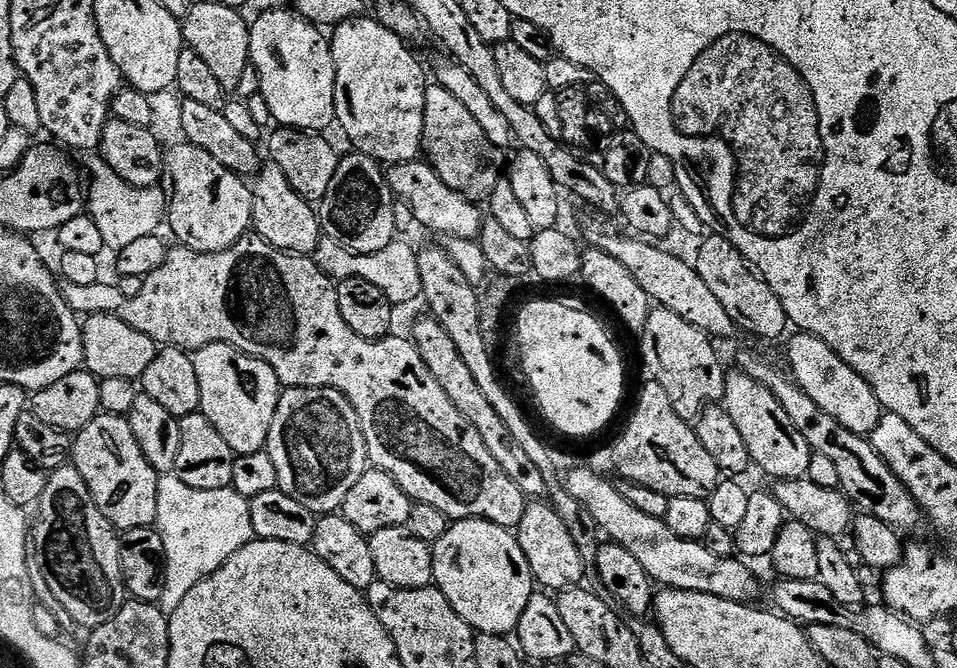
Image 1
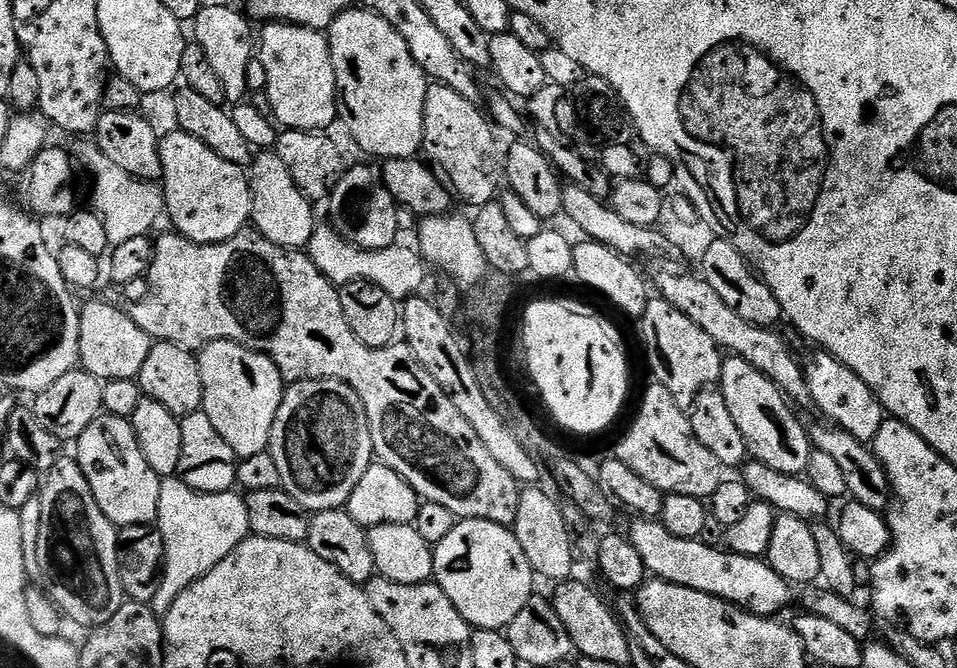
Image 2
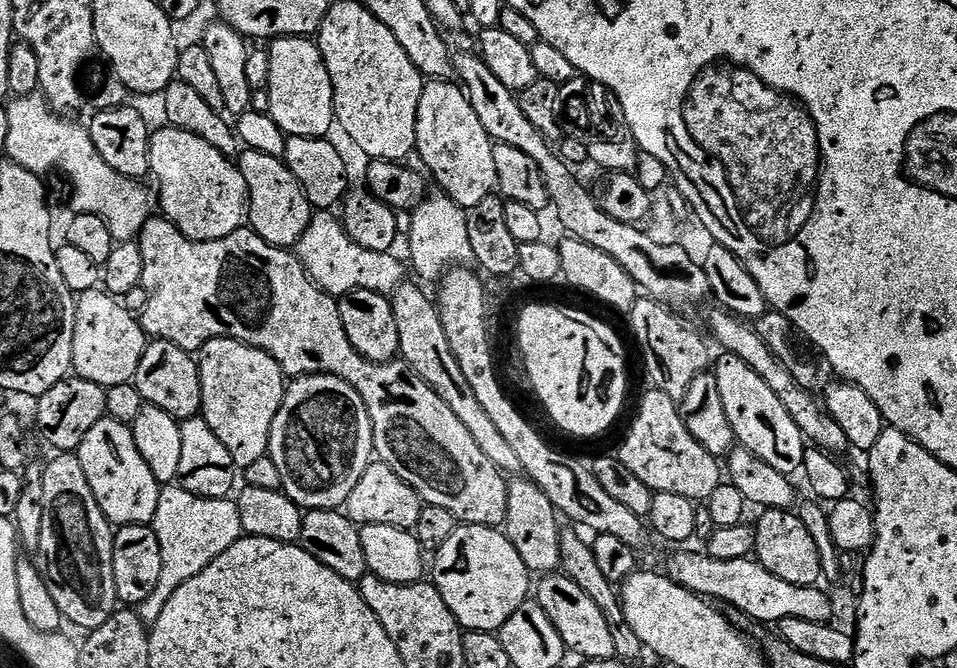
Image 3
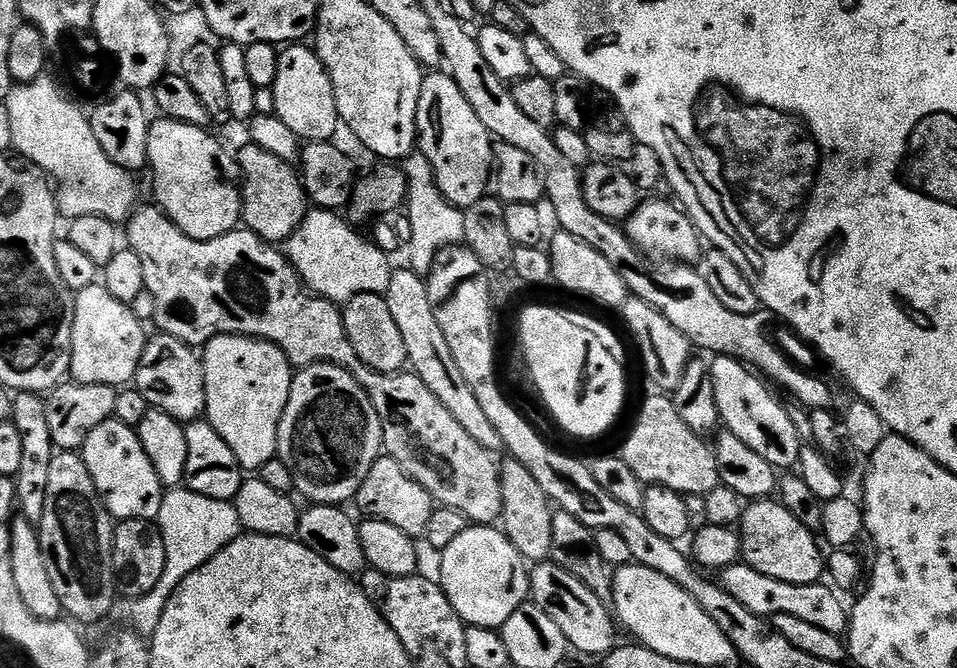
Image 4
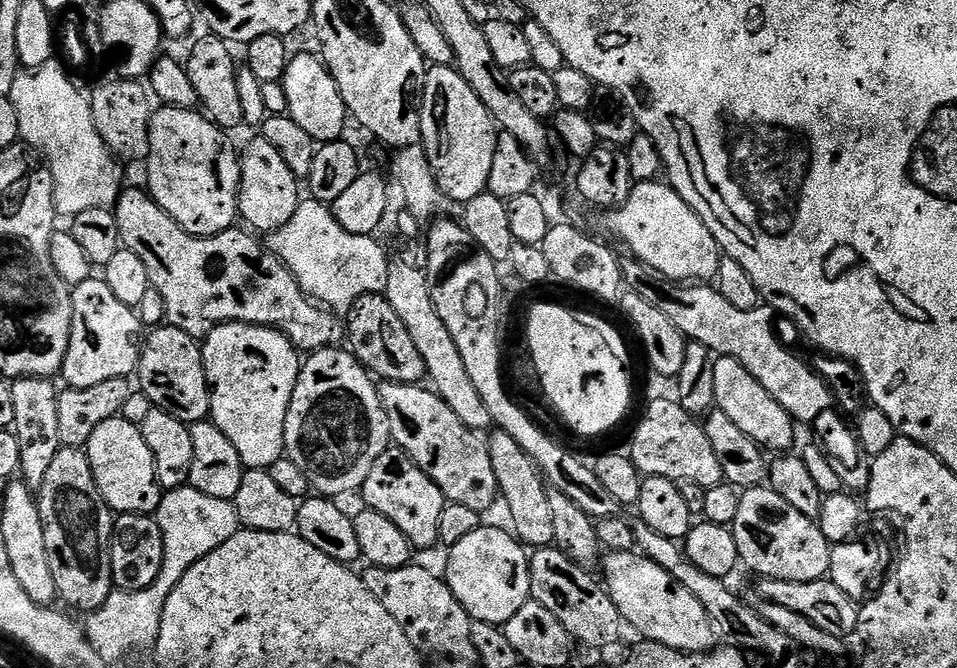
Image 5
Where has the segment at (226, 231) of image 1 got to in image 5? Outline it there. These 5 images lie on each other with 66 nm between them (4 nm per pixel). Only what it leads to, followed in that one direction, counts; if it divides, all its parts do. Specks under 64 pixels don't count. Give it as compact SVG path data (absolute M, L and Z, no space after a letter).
M160 106L148 123L148 184L147 191L170 218L191 236L216 236L233 227L240 207L240 157L228 141L229 133L212 123L203 111L191 108Z

